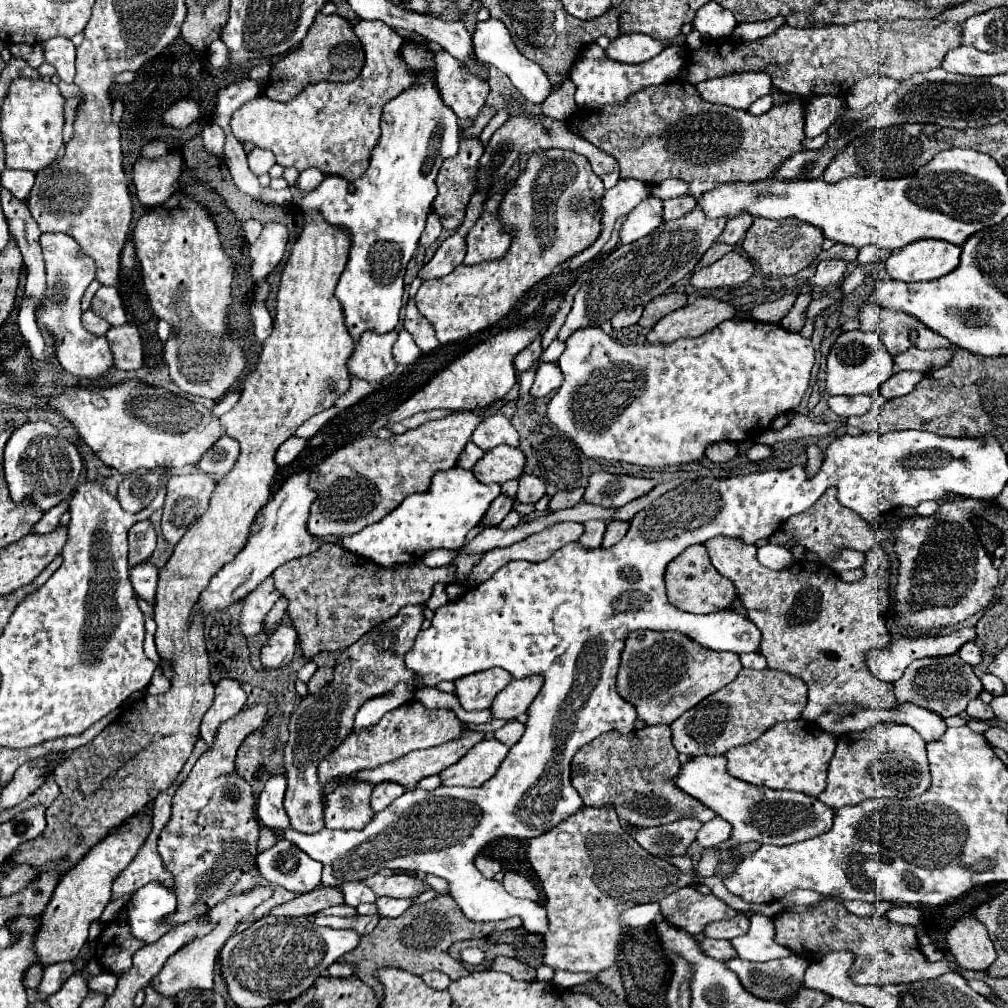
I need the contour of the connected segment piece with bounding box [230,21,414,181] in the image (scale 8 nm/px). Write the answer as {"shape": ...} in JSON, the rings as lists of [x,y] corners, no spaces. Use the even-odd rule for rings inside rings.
{"shape":[[[358,21],[358,23],[354,23],[354,33],[362,41],[362,49],[364,49],[364,57],[366,57],[364,67],[354,81],[342,83],[342,85],[328,83],[328,81],[308,85],[290,103],[272,101],[264,93],[260,93],[254,99],[250,99],[248,103],[244,103],[232,115],[230,127],[232,127],[234,137],[242,143],[254,143],[258,147],[270,149],[276,155],[278,165],[282,165],[282,167],[296,167],[298,171],[304,171],[308,167],[316,167],[326,175],[340,175],[348,181],[354,181],[356,177],[360,177],[360,173],[366,171],[370,151],[380,137],[382,107],[390,99],[394,99],[396,95],[406,91],[412,85],[414,75],[410,73],[410,69],[406,67],[406,63],[400,55],[402,37],[396,33],[396,29],[392,29],[380,21]]]}

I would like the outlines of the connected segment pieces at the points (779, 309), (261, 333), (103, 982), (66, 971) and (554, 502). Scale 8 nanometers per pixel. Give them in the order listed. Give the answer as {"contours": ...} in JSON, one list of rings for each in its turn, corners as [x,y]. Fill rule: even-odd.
{"contours":[[[[792,291],[792,293],[786,293],[784,297],[780,297],[778,301],[770,301],[770,303],[764,303],[764,305],[758,305],[756,309],[752,309],[752,317],[758,319],[758,321],[768,321],[768,323],[780,323],[780,319],[790,311],[790,307],[794,305],[798,293]]],[[[256,301],[250,311],[252,311],[252,321],[254,321],[254,335],[258,341],[264,341],[274,329],[274,319],[270,311],[266,309],[264,301]]],[[[108,971],[101,973],[98,977],[90,979],[90,991],[98,991],[109,997],[114,992],[118,977]]],[[[68,961],[68,963],[52,963],[44,969],[44,977],[42,977],[42,983],[38,987],[38,1001],[46,1001],[48,995],[52,995],[54,991],[58,991],[62,987],[62,983],[74,973],[74,963]]],[[[578,487],[578,489],[572,489],[572,491],[560,491],[556,493],[552,499],[550,499],[550,509],[552,511],[558,511],[558,509],[568,509],[568,507],[574,507],[582,501],[582,495],[584,495],[584,489]]]]}

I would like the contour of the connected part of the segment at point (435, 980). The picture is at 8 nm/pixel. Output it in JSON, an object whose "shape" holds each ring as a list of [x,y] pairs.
{"shape":[[[428,971],[428,973],[424,973],[422,975],[422,979],[424,979],[424,983],[428,985],[428,987],[432,987],[432,989],[448,989],[448,985],[450,985],[450,979],[448,979],[448,975],[444,975],[444,973],[440,973],[440,971]]]}

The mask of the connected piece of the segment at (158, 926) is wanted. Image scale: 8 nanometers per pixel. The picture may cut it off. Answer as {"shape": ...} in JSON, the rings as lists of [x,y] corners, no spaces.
{"shape":[[[148,883],[126,901],[124,909],[130,935],[148,945],[170,929],[162,919],[176,909],[176,897],[172,889],[166,889],[160,883]]]}

